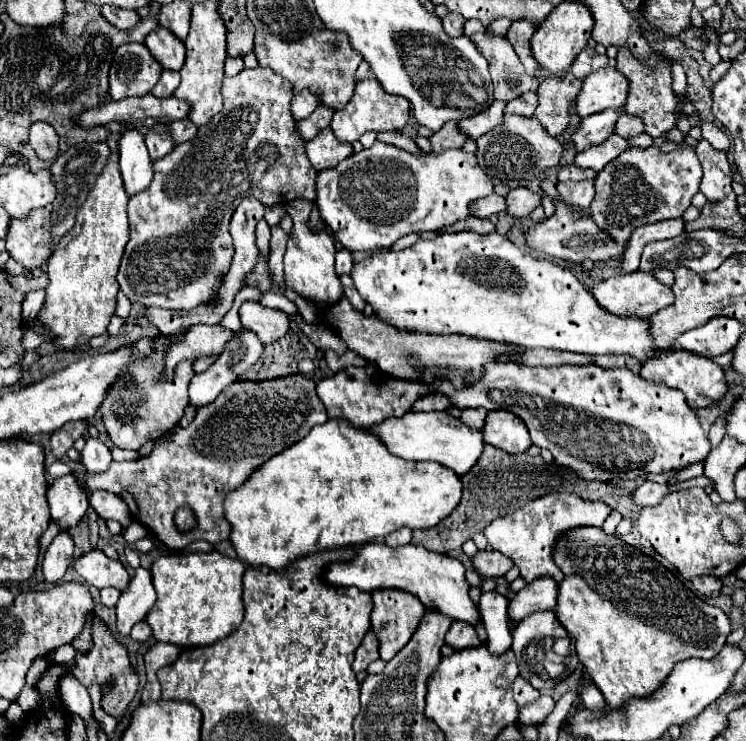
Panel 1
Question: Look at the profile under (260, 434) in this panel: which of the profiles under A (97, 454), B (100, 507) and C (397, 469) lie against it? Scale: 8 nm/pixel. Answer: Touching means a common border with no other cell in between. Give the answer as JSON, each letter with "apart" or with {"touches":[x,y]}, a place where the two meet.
{"A":{"touches":[100,471]},"B":{"touches":[118,497]},"C":{"touches":[257,470]}}

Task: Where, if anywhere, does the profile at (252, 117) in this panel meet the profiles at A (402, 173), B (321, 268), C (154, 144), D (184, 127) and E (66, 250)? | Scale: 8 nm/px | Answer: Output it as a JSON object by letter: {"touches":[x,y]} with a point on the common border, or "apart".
{"A":{"touches":[314,186]},"B":{"touches":[300,198]},"C":{"touches":[166,154]},"D":{"touches":[189,139]},"E":{"touches":[125,245]}}

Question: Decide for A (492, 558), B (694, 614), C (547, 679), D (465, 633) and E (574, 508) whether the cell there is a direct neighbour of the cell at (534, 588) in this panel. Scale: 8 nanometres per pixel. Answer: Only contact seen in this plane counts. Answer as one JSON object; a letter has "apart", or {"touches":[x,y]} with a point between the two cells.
{"A":"apart","B":{"touches":[557,596]},"C":{"touches":[534,612]},"D":"apart","E":{"touches":[545,575]}}

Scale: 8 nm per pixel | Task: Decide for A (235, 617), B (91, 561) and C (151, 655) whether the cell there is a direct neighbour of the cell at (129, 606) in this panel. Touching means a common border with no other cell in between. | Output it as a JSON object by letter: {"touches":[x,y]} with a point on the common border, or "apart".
{"A":{"touches":[155,594]},"B":{"touches":[126,586]},"C":"apart"}

